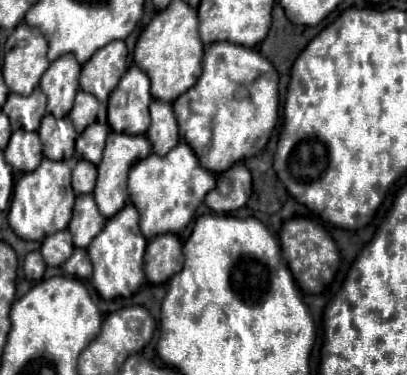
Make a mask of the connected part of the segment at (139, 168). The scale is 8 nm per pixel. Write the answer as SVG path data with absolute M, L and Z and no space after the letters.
M179 142L165 156L149 154L149 158L139 160L133 166L127 180L129 198L139 210L141 232L145 234L147 240L163 232L181 232L185 224L191 222L197 206L203 202L205 194L213 190L213 186L215 186L215 176L199 164L197 156L185 142Z

